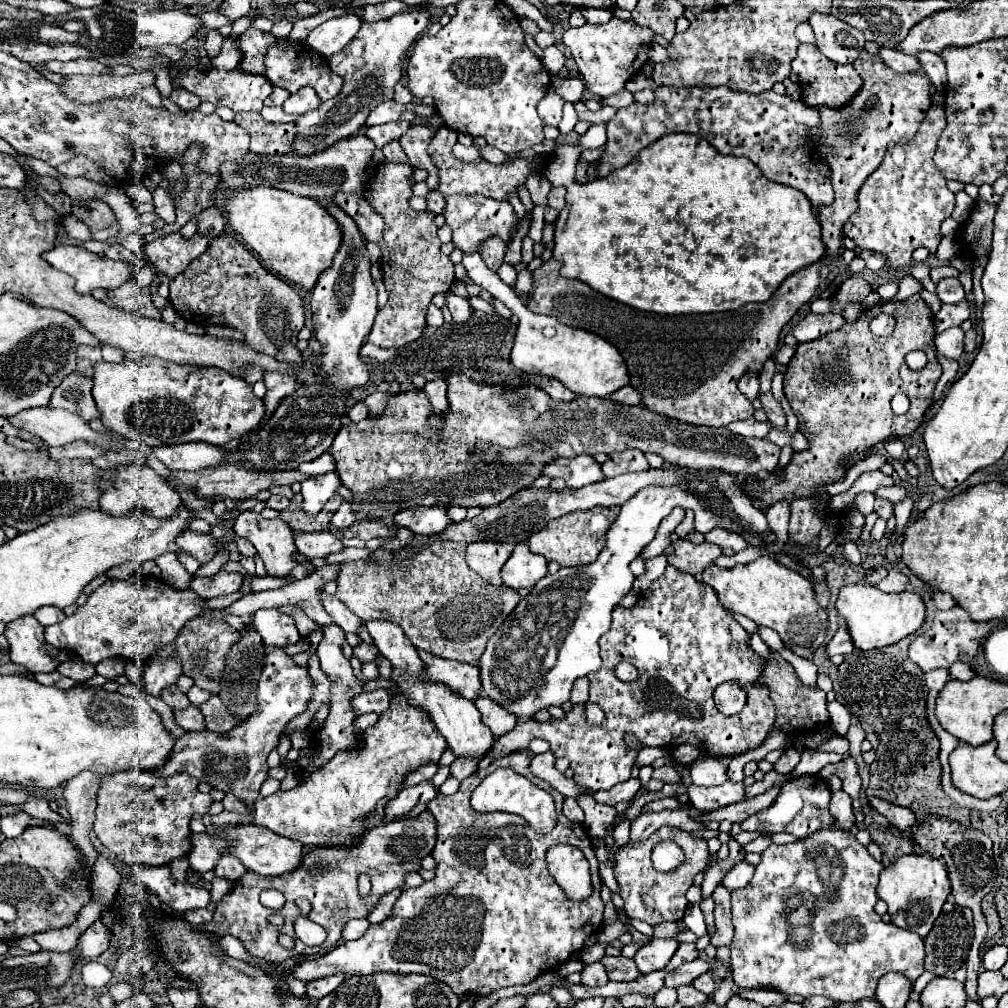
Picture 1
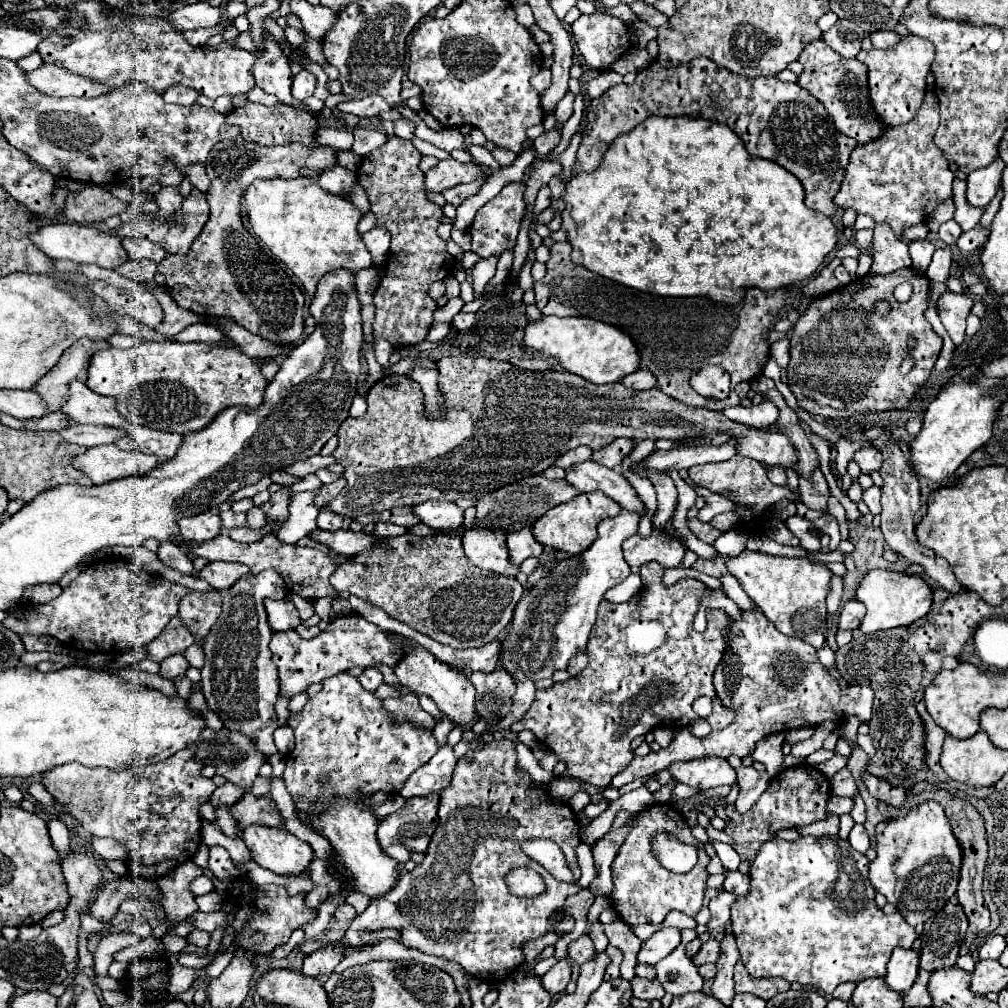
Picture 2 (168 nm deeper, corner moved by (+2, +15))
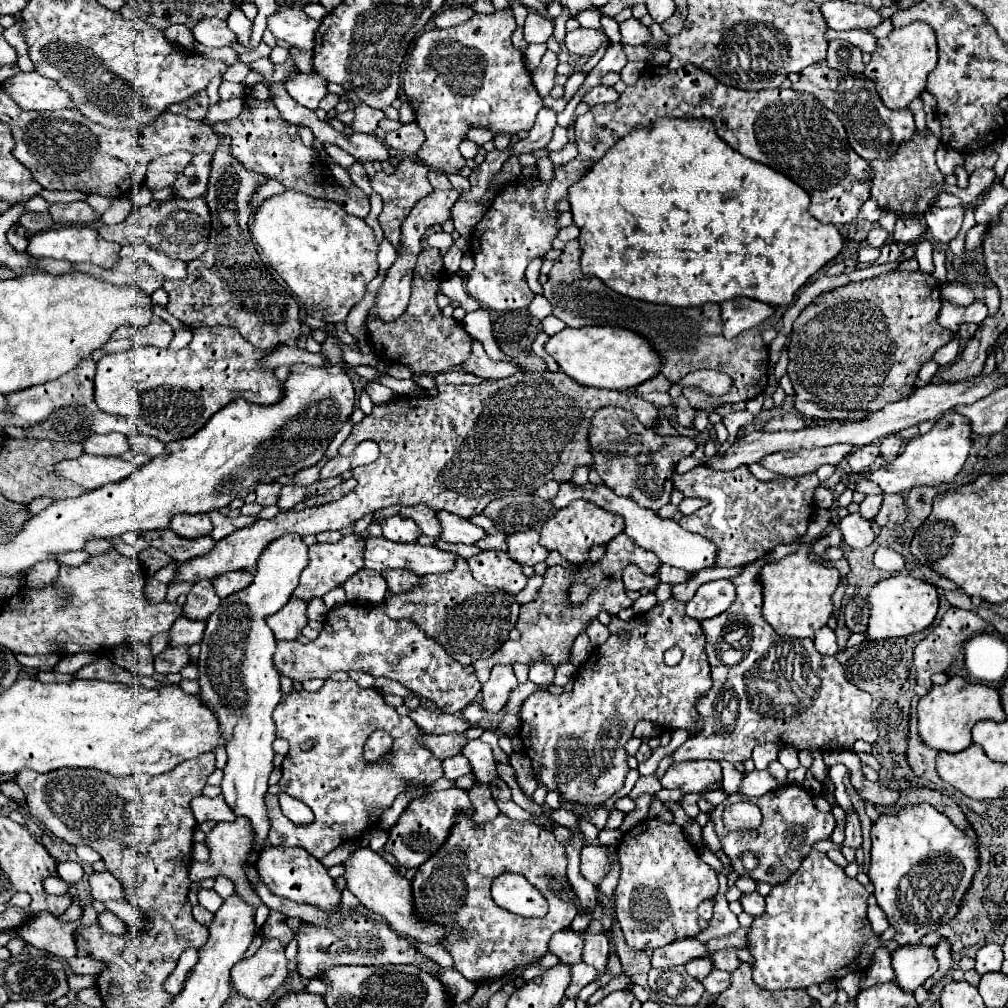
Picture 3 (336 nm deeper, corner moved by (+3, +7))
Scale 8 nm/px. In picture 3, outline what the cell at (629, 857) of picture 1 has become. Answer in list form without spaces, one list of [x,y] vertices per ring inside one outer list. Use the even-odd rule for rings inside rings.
[[[660,818],[644,820],[642,824],[624,834],[618,846],[618,862],[620,862],[620,880],[614,892],[616,920],[630,948],[654,950],[678,938],[694,936],[700,932],[696,908],[700,906],[700,902],[712,898],[718,892],[718,874],[712,866],[702,862],[698,848],[684,836],[678,824],[674,822],[668,824]]]

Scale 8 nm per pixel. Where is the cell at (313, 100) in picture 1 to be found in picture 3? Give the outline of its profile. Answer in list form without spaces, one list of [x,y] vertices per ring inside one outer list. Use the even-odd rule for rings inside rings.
[[[300,74],[296,80],[286,82],[288,94],[302,106],[316,110],[318,102],[326,96],[326,80],[318,74]]]

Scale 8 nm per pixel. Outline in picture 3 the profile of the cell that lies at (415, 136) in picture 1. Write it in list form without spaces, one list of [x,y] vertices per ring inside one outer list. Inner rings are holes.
[[[410,122],[410,124],[404,124],[400,130],[388,132],[384,140],[394,150],[398,150],[406,156],[414,156],[418,152],[418,148],[424,144],[424,132],[418,128],[416,122]]]

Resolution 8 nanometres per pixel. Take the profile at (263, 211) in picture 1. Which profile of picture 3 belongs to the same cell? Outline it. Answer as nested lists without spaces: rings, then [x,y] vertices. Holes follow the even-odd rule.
[[[286,190],[278,196],[264,200],[264,204],[256,208],[250,232],[252,238],[264,250],[274,270],[284,278],[288,288],[306,306],[306,312],[328,324],[338,324],[346,320],[350,308],[362,300],[366,284],[378,272],[378,262],[376,262],[378,244],[374,240],[372,228],[362,218],[344,212],[344,208],[340,208],[332,200],[314,200],[308,194]]]

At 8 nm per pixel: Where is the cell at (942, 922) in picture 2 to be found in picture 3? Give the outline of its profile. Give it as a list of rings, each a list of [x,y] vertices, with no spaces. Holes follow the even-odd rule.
[[[940,938],[940,942],[934,946],[934,956],[936,956],[936,960],[938,960],[938,970],[924,982],[924,988],[926,990],[930,990],[940,978],[944,978],[946,976],[946,972],[952,968],[952,946],[950,946],[950,942],[946,940],[946,938]]]

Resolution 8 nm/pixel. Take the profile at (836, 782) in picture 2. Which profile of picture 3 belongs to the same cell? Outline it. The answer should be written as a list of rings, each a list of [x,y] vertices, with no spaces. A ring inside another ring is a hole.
[[[856,810],[848,812],[844,816],[844,834],[846,834],[846,840],[844,844],[846,846],[852,846],[852,848],[858,848],[862,844],[862,832],[860,832],[860,818],[856,814]]]

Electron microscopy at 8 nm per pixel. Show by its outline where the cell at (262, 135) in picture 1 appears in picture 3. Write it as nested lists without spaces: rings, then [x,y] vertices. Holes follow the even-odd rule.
[[[246,98],[244,110],[242,110],[242,114],[238,118],[234,118],[230,122],[214,124],[212,128],[214,128],[214,132],[230,136],[230,140],[232,140],[232,154],[248,170],[254,170],[254,172],[264,174],[266,178],[278,180],[288,190],[298,190],[298,192],[304,192],[304,194],[314,196],[314,198],[334,200],[336,204],[340,204],[352,216],[358,216],[358,218],[366,218],[368,216],[370,200],[364,196],[364,192],[358,186],[354,186],[354,188],[336,186],[336,182],[334,182],[328,167],[316,168],[316,164],[318,164],[316,152],[302,144],[300,134],[298,134],[298,126],[288,124],[276,112],[276,106],[270,100],[258,102],[254,98]]]

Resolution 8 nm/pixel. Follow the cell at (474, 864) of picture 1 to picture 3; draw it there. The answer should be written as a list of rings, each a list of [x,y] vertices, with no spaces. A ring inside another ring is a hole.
[[[460,812],[446,842],[418,868],[412,880],[414,914],[424,924],[448,928],[442,946],[464,978],[476,984],[498,980],[512,974],[518,966],[544,956],[550,936],[570,926],[576,918],[578,906],[560,898],[550,886],[552,880],[568,882],[566,866],[566,848],[556,842],[552,832],[538,824],[518,822],[500,812],[494,820],[476,826],[470,814]],[[506,870],[526,876],[526,880],[544,894],[550,904],[550,912],[544,918],[524,918],[494,904],[490,884]]]

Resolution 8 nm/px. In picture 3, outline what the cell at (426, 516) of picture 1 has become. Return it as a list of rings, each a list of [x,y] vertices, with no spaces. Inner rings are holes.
[[[436,512],[440,526],[442,526],[442,534],[440,538],[446,542],[462,542],[462,544],[474,544],[476,540],[484,538],[486,532],[474,524],[470,524],[468,520],[450,514],[450,512]]]

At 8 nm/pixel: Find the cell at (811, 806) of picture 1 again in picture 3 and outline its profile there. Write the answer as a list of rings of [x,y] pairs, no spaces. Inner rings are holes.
[[[786,784],[786,786],[780,786],[760,798],[746,798],[744,794],[734,794],[734,796],[728,796],[722,804],[718,804],[714,810],[712,810],[712,820],[716,824],[716,834],[720,836],[720,842],[722,842],[722,848],[724,852],[728,854],[728,858],[732,860],[732,866],[734,870],[742,876],[742,878],[752,878],[752,880],[760,880],[760,882],[768,882],[768,884],[780,884],[780,880],[784,880],[784,872],[776,872],[776,868],[780,866],[788,866],[786,870],[790,872],[792,868],[798,868],[800,866],[800,860],[804,854],[810,852],[812,844],[816,840],[824,840],[832,834],[834,826],[836,826],[836,820],[832,816],[832,812],[820,812],[816,806],[814,806],[814,796],[810,790],[806,790],[804,786],[800,784]],[[740,800],[748,800],[752,804],[756,804],[760,810],[762,810],[762,824],[754,830],[726,830],[724,822],[722,822],[722,812],[728,804],[732,802],[740,802]],[[742,850],[752,850],[758,858],[758,868],[748,872],[738,854]]]

